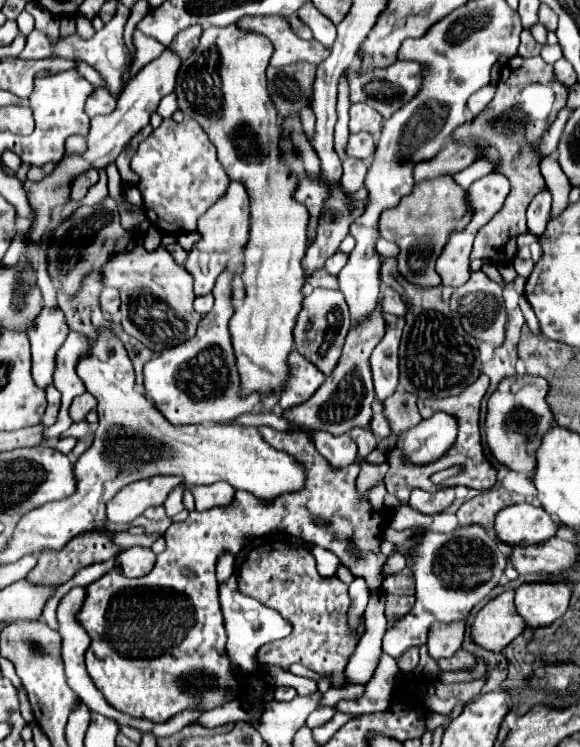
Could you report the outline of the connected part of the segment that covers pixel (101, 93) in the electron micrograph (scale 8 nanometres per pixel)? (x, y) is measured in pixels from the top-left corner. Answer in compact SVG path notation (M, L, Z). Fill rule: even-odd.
M96 88L92 96L88 96L86 100L86 114L90 118L111 114L114 108L116 108L116 98L112 98L106 88Z

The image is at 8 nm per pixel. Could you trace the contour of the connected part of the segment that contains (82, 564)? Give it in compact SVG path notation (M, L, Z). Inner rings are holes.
M86 532L86 534L74 536L64 548L60 548L56 552L44 550L38 556L36 568L28 574L28 580L42 582L42 584L62 584L62 582L68 582L78 570L82 570L82 568L86 568L90 564L116 558L120 552L124 552L124 548L120 548L118 544L114 544L112 536L114 536L114 532Z

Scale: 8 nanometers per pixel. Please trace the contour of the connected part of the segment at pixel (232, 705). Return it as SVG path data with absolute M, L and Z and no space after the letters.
M232 700L224 706L218 706L210 712L206 712L206 716L200 716L198 724L214 728L214 726L220 726L226 722L238 722L238 720L242 720L242 706L240 706L240 700Z

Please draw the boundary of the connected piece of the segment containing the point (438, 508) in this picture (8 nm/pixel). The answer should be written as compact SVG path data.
M444 488L438 492L412 490L410 506L422 514L440 514L454 502L454 488Z

